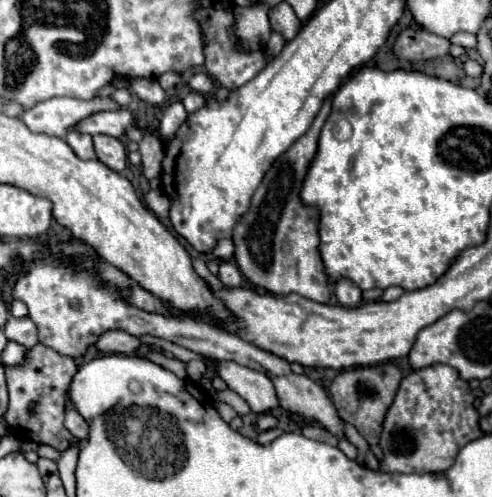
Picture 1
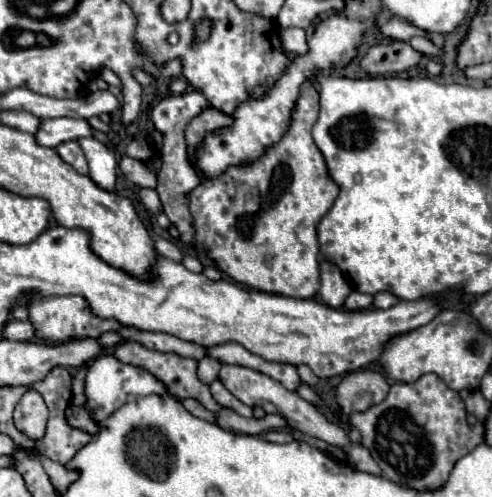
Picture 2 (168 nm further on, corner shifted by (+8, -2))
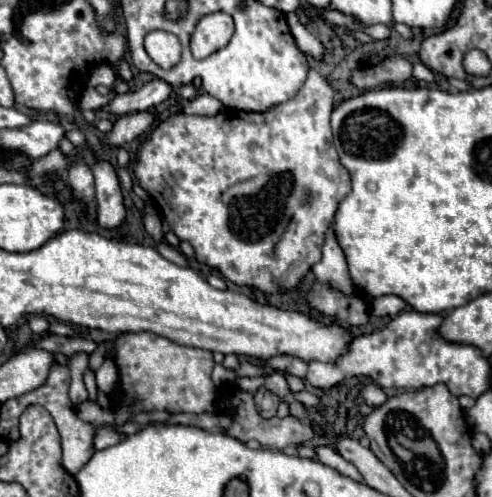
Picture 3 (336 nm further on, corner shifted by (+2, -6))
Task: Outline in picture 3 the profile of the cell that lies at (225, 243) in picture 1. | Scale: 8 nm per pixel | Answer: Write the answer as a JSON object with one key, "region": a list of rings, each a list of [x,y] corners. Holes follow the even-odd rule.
{"region":[[[202,93],[194,99],[190,99],[186,105],[182,105],[182,113],[186,115],[200,115],[200,117],[208,117],[208,115],[218,115],[222,111],[222,103],[214,97],[210,97],[208,93]]]}

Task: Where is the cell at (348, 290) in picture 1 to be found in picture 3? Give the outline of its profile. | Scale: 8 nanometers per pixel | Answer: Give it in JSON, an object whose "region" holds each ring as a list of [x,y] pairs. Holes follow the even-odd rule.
{"region":[[[328,229],[328,233],[326,233],[326,243],[322,247],[322,261],[312,267],[312,273],[316,275],[316,281],[340,291],[342,295],[354,293],[354,283],[352,283],[348,267],[346,267],[346,257],[344,257],[332,229]]]}

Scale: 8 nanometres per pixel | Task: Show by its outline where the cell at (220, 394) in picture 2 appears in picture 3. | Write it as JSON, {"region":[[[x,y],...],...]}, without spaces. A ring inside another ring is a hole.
{"region":[[[318,445],[314,451],[316,451],[318,459],[320,459],[324,465],[334,467],[338,473],[342,473],[342,475],[346,475],[346,477],[350,477],[350,479],[354,479],[354,481],[362,481],[362,475],[358,473],[358,469],[356,469],[350,461],[346,461],[342,455],[338,455],[338,451],[334,451],[332,447]]]}

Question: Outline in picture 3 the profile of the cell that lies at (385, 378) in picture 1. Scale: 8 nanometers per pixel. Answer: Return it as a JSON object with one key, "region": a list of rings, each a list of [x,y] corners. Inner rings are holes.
{"region":[[[368,383],[364,389],[362,389],[362,397],[364,397],[364,401],[370,405],[370,407],[380,407],[388,397],[386,397],[386,393],[378,387],[378,385],[374,385],[374,383]]]}

